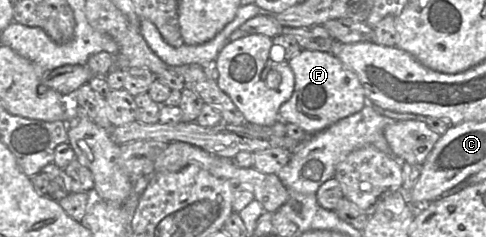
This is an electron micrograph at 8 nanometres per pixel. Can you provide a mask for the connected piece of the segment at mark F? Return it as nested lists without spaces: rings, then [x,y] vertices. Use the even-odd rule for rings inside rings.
[[[303,49],[289,61],[289,65],[295,75],[295,89],[291,98],[279,109],[279,118],[284,123],[294,123],[308,134],[316,134],[358,113],[365,106],[366,95],[358,76],[331,53]]]

